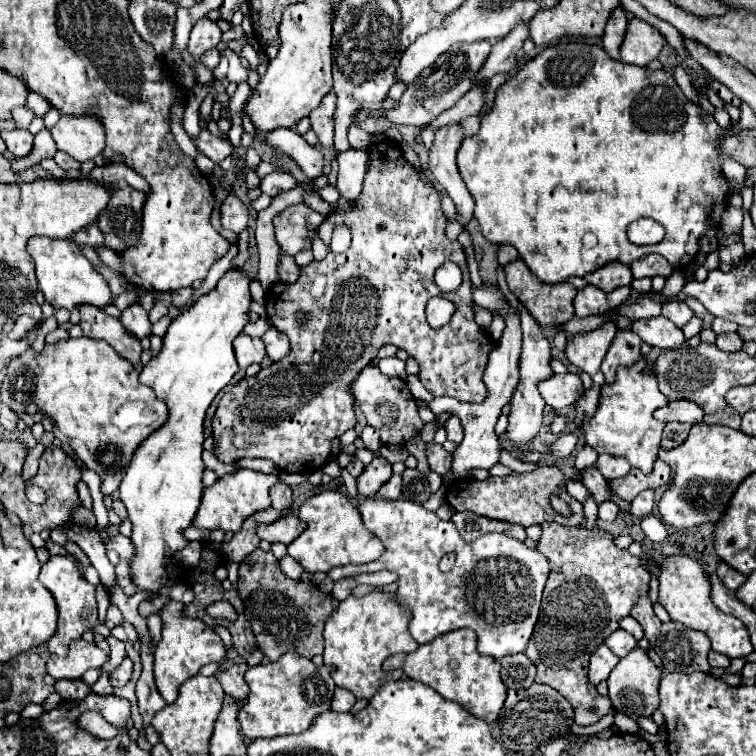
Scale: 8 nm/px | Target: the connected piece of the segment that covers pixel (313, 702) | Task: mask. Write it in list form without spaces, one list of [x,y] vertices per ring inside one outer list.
[[[294,652],[280,656],[276,662],[264,662],[250,668],[246,672],[246,684],[250,686],[250,694],[238,712],[238,722],[242,734],[250,740],[300,734],[308,730],[320,712],[330,710],[336,688],[330,668],[318,668],[312,660]]]

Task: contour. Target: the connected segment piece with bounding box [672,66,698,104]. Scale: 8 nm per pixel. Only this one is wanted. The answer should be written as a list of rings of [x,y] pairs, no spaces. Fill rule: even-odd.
[[[676,66],[672,74],[674,74],[674,78],[676,78],[678,86],[682,88],[682,92],[684,92],[690,100],[694,100],[694,102],[698,104],[698,96],[696,96],[696,92],[694,92],[694,86],[692,86],[692,80],[690,80],[688,72],[686,72],[682,66]]]

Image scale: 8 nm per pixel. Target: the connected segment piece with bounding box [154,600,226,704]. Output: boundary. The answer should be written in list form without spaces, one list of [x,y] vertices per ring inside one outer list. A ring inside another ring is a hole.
[[[168,600],[168,604],[160,610],[164,628],[162,628],[162,640],[158,642],[158,648],[154,654],[154,658],[156,658],[154,660],[154,678],[156,678],[156,686],[162,694],[162,698],[168,704],[172,704],[178,698],[178,688],[182,682],[196,676],[204,664],[220,662],[226,654],[226,648],[224,648],[224,642],[220,640],[220,636],[212,628],[208,628],[202,620],[182,616],[182,608],[184,608],[182,602]]]

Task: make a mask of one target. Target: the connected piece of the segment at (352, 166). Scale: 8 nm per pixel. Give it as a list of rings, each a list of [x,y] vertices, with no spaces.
[[[346,150],[338,154],[338,184],[336,188],[340,190],[340,200],[334,206],[336,212],[342,212],[350,208],[350,202],[354,202],[360,192],[362,192],[362,180],[368,172],[370,156],[368,150]]]

